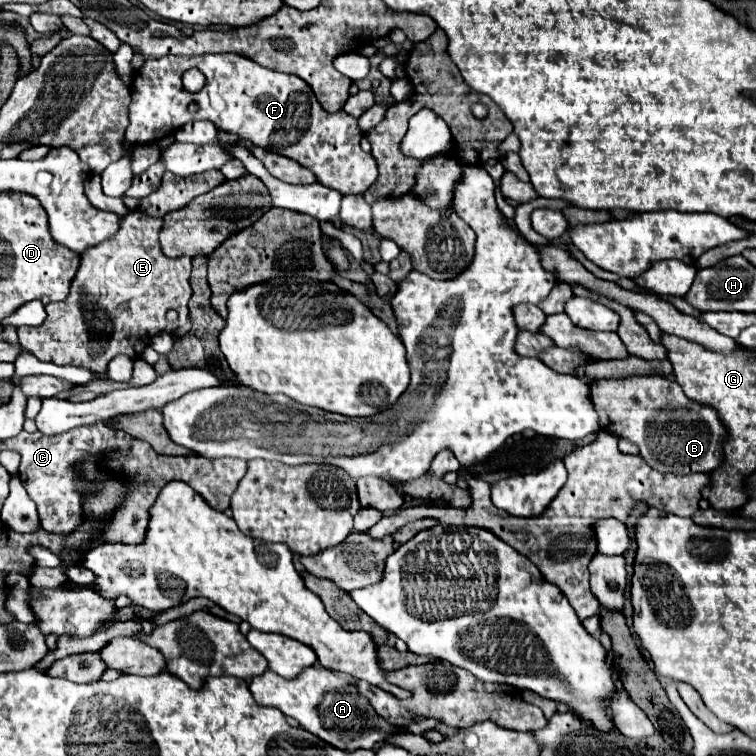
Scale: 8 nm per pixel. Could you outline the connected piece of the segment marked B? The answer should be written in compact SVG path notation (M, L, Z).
M665 377L599 379L589 385L591 403L605 433L623 437L639 447L647 465L661 473L713 473L723 463L723 445L729 431L711 405L687 399L679 383Z

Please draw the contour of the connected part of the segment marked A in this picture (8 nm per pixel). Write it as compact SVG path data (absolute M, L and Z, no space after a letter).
M305 667L295 679L285 679L273 671L265 671L249 681L249 689L259 705L277 707L281 713L297 719L303 729L339 749L373 749L375 743L387 737L387 733L401 731L401 727L389 725L373 711L373 707L355 691L351 677L329 669Z

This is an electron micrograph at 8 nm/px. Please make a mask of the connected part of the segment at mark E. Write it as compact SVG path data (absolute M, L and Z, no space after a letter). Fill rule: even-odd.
M131 211L129 215L125 215L121 219L121 229L119 229L119 235L115 235L115 239L111 239L111 243L101 243L99 247L91 247L87 249L83 255L81 255L81 265L79 265L79 271L75 275L75 279L71 281L71 291L69 291L69 297L65 301L59 301L59 303L51 303L47 305L47 319L43 321L43 325L37 325L37 327L29 327L29 325L23 325L19 327L19 343L23 349L31 351L37 359L41 361L51 361L55 365L75 365L75 367L83 367L87 371L91 371L95 375L95 379L107 379L107 365L109 361L117 355L117 353L123 353L125 347L131 347L131 357L135 353L139 353L139 349L149 341L149 337L155 337L163 331L169 331L169 323L165 321L165 313L169 309L175 309L179 311L179 325L183 325L187 321L187 315L189 315L189 309L187 309L187 301L191 297L191 287L189 287L189 275L191 275L191 259L189 257L177 257L177 259L167 259L163 253L161 253L161 247L159 247L159 227L161 227L161 219L153 219L153 217L147 217L143 215L141 211Z

